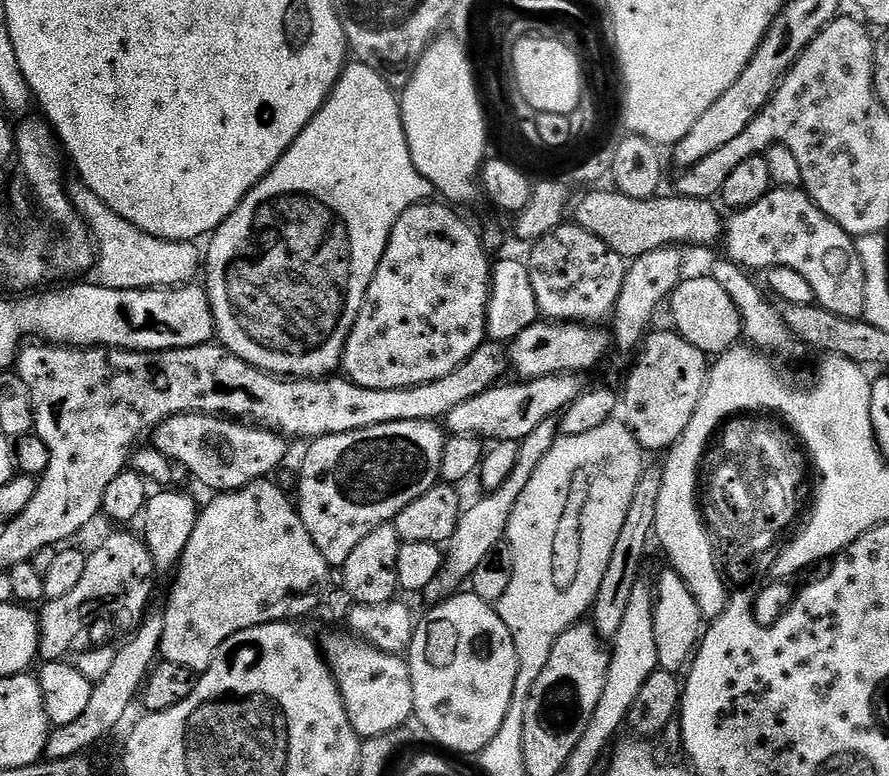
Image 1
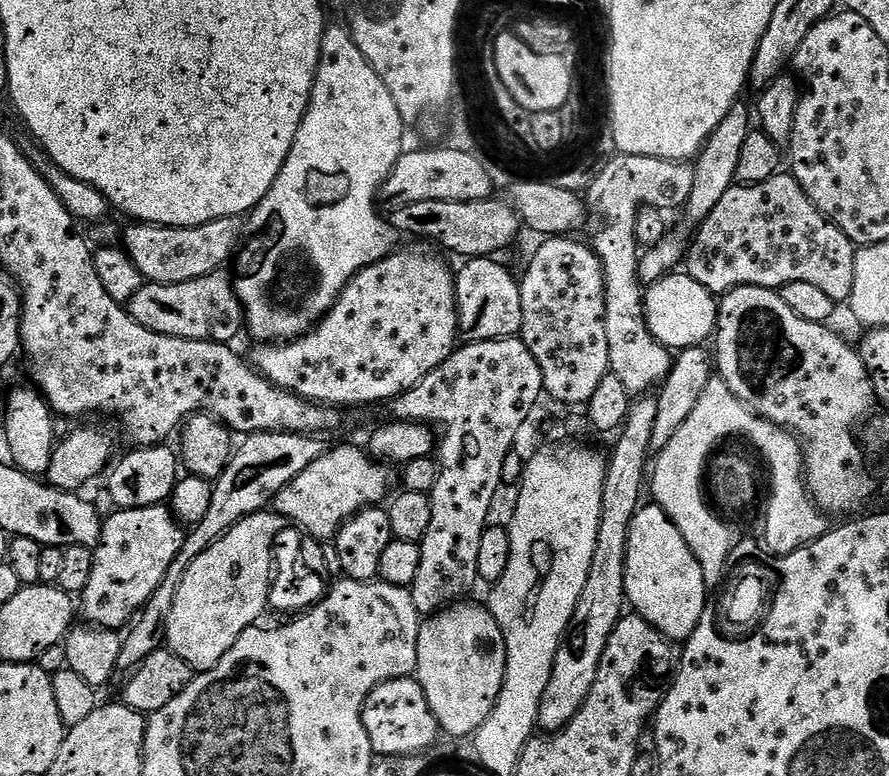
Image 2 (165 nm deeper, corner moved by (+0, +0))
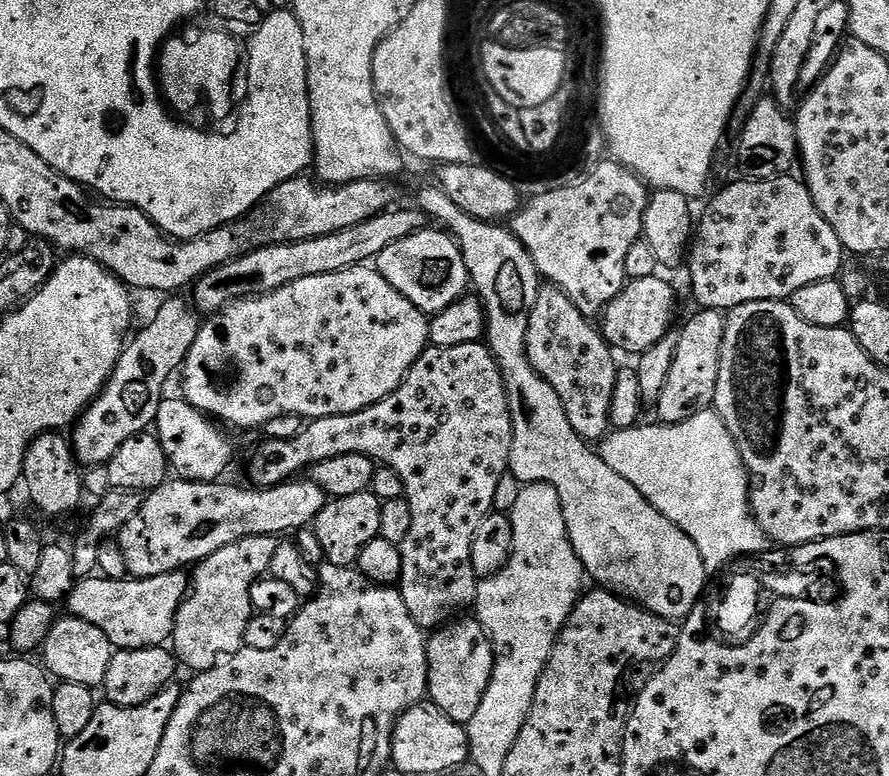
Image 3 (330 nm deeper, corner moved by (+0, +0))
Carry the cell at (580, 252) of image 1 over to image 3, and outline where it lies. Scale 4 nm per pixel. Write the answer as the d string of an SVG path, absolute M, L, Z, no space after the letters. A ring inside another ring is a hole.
M551 282L545 283L538 298L534 298L534 306L530 310L530 326L526 328L526 354L530 358L530 366L534 366L534 370L538 370L538 374L546 378L550 386L554 386L558 398L562 398L562 406L566 406L566 418L570 418L570 426L574 426L583 440L599 442L610 431L610 398L614 398L618 363L612 357L614 349L604 339L603 331L592 324L595 323L584 316L578 306L574 306L574 302L561 288Z

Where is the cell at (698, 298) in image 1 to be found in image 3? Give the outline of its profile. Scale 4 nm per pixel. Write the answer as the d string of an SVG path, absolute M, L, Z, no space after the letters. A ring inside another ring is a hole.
M654 275L650 278L628 280L624 289L608 303L608 309L602 313L602 331L604 339L613 349L628 347L633 354L639 354L654 346L654 342L658 342L667 332L673 331L676 292L666 281L660 279L659 275Z

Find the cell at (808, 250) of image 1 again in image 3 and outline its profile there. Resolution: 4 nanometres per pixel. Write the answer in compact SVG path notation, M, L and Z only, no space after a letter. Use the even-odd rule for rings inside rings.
M789 174L779 176L778 178L770 178L769 180L745 180L736 178L733 184L728 184L712 201L708 204L708 209L704 213L699 213L698 223L694 228L694 235L691 239L691 245L687 251L686 269L688 268L688 280L692 283L692 296L697 300L701 309L712 308L716 312L727 313L729 310L742 306L746 302L766 302L767 300L791 301L792 295L798 290L802 290L802 286L810 286L810 282L826 282L827 280L835 280L841 275L842 269L845 267L844 259L846 253L842 242L838 238L838 234L834 234L834 226L830 226L830 222L826 222L826 218L822 218L822 214L818 210L818 206L814 202L814 198L810 194L807 184L803 179L797 178L795 175Z

